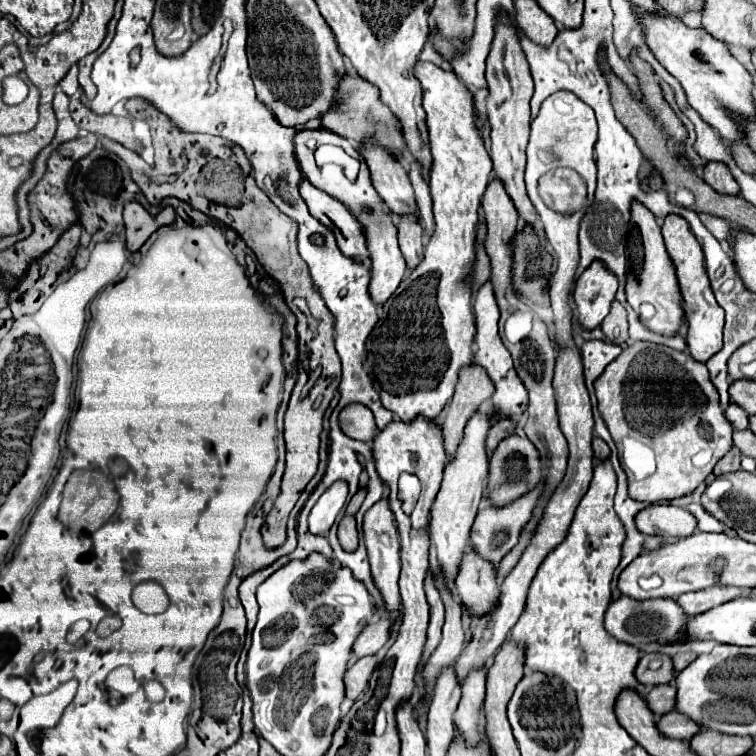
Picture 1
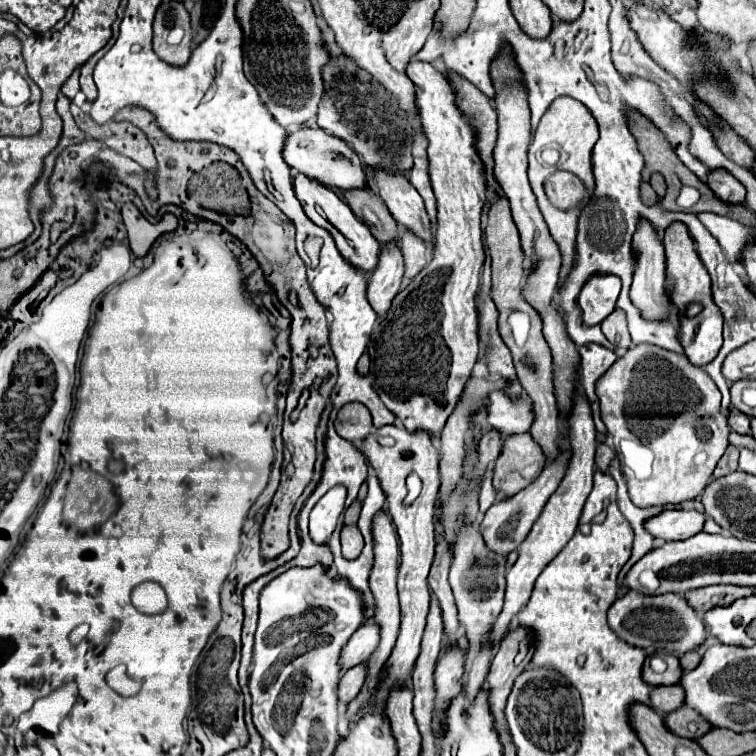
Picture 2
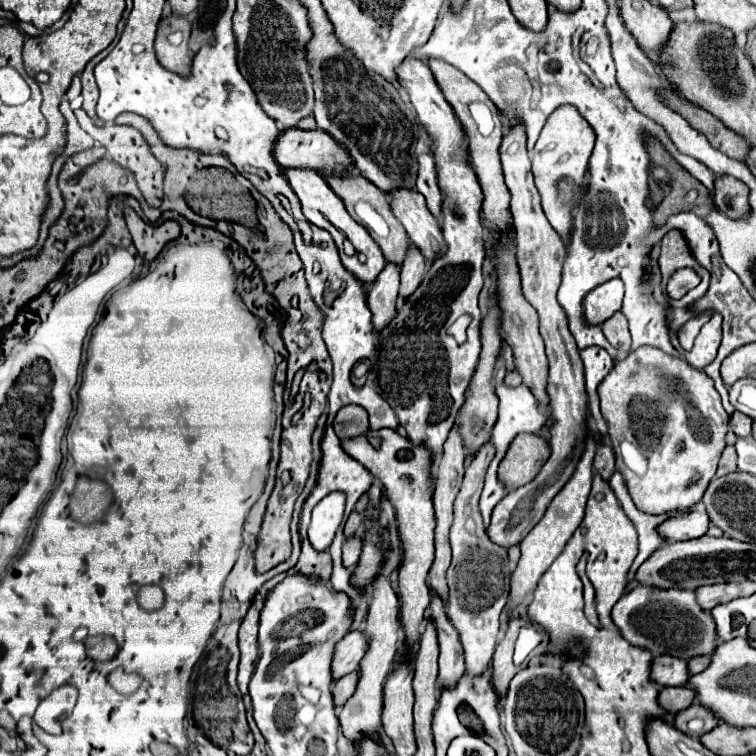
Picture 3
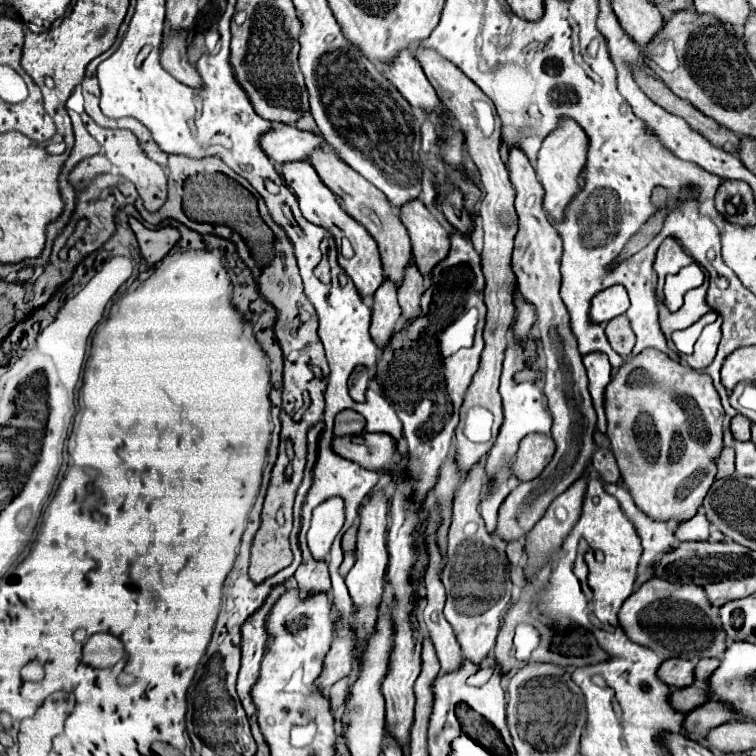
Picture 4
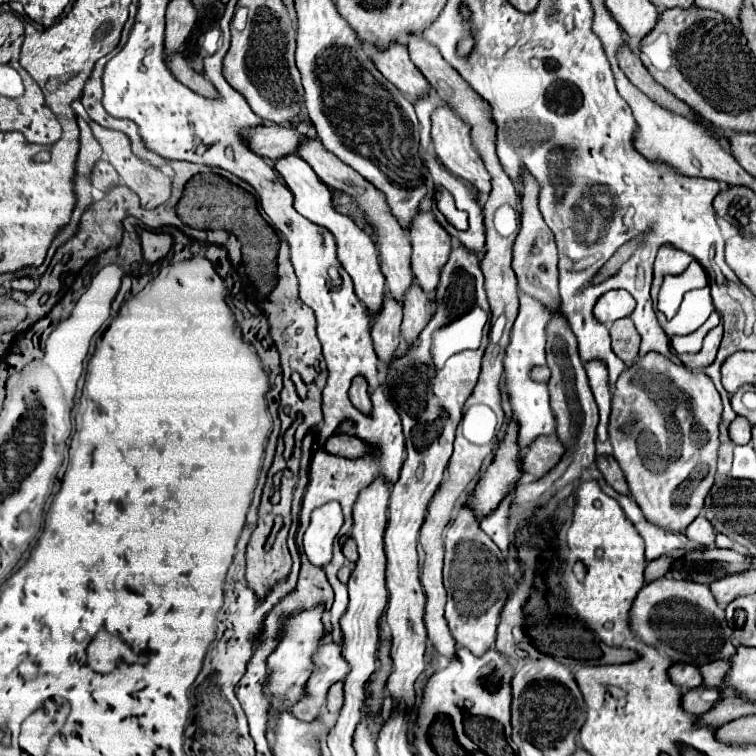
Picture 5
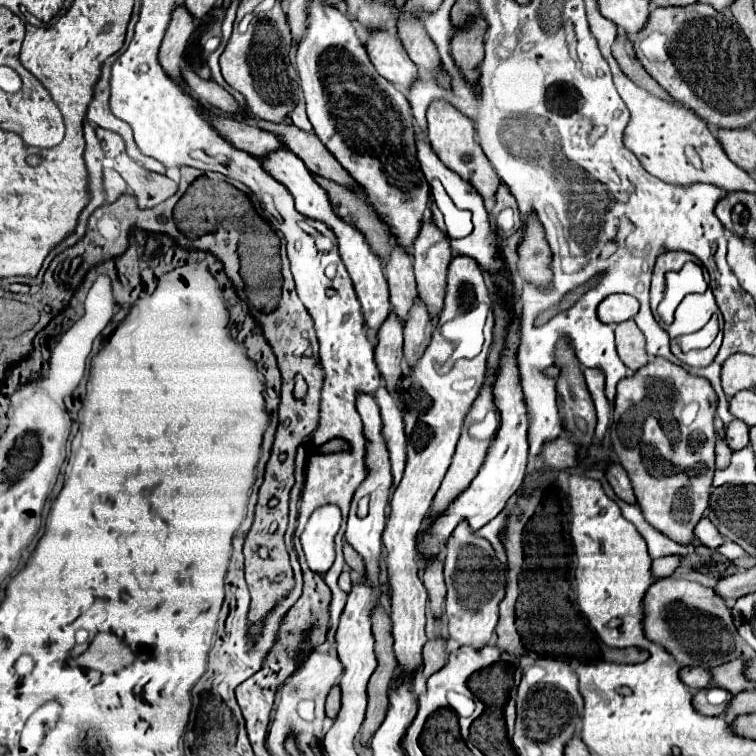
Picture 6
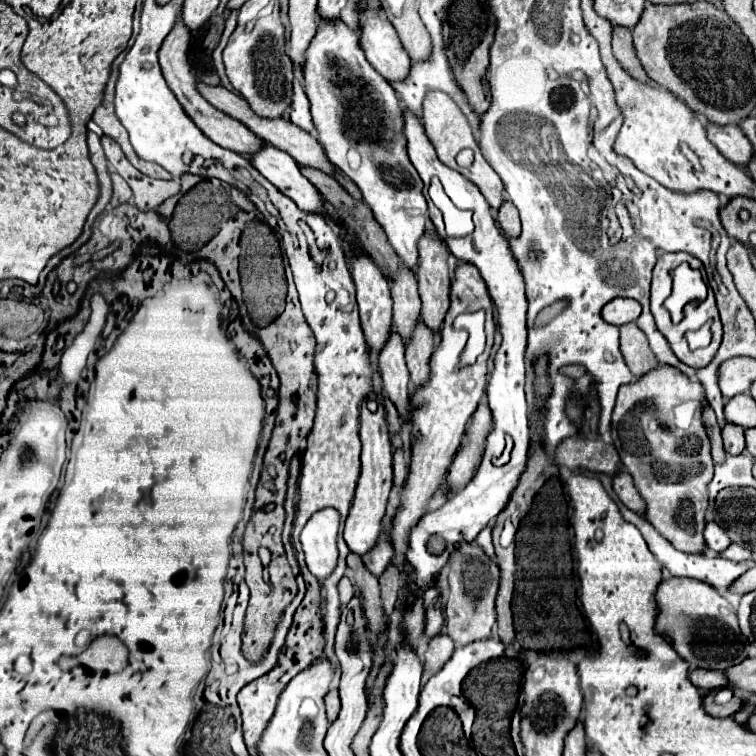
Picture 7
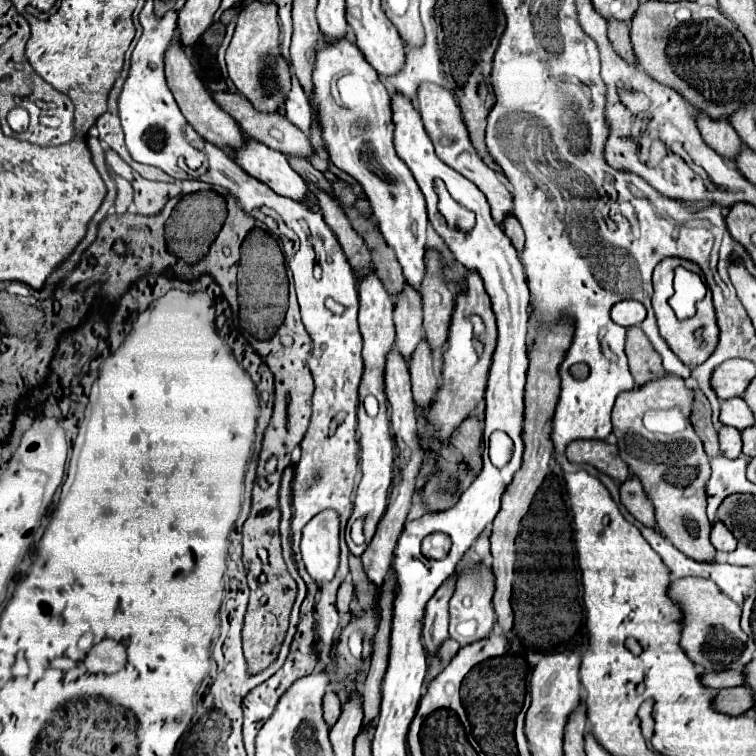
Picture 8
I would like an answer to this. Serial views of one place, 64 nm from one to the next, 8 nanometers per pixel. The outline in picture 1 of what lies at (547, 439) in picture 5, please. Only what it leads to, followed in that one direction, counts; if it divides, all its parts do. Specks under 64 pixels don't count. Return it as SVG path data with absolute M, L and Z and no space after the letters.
M518 432L518 434L506 436L498 444L494 454L490 456L490 474L488 474L486 496L492 502L492 506L508 506L514 500L518 500L520 496L534 490L540 480L542 480L542 470L540 470L538 450L534 448L534 444L524 434Z

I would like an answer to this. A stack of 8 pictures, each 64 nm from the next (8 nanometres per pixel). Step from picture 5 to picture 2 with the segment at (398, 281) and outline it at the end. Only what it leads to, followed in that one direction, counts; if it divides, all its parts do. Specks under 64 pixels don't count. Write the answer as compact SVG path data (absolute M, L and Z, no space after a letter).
M366 188L366 190L360 190L360 192L344 194L344 198L350 204L352 212L362 222L375 228L374 236L376 236L378 242L396 240L396 222L390 216L388 208L384 206L384 202L380 200L380 196L376 192Z

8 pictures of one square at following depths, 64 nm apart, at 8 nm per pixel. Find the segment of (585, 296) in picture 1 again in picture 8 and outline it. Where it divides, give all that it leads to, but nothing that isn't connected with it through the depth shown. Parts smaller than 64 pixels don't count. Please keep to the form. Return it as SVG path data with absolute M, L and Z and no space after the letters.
M620 300L610 310L610 318L624 328L640 324L644 316L646 316L646 308L638 300Z

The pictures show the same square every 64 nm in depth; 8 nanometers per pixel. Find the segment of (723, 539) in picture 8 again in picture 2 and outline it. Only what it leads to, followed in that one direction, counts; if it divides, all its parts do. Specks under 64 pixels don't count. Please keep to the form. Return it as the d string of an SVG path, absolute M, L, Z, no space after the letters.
M662 510L660 514L648 518L644 528L652 532L652 536L662 540L686 540L702 530L706 516L696 510Z

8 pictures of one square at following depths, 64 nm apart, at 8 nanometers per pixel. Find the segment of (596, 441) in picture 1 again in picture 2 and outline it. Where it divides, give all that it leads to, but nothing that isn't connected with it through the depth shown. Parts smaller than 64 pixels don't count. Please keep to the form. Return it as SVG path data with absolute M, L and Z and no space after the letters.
M598 442L598 446L596 446L596 464L600 464L600 470L608 470L612 458L614 458L614 450L606 442Z

